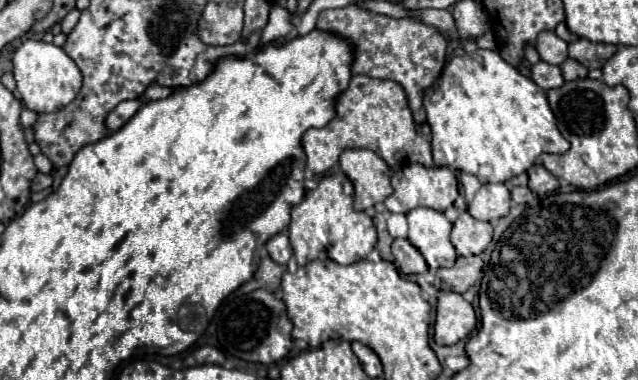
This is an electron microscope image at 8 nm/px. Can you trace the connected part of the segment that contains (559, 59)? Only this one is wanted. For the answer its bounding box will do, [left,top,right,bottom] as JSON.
[537,31,569,65]

